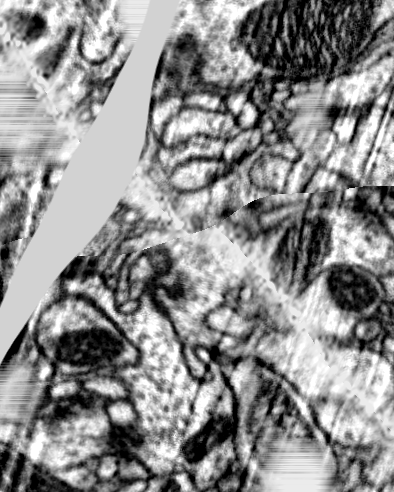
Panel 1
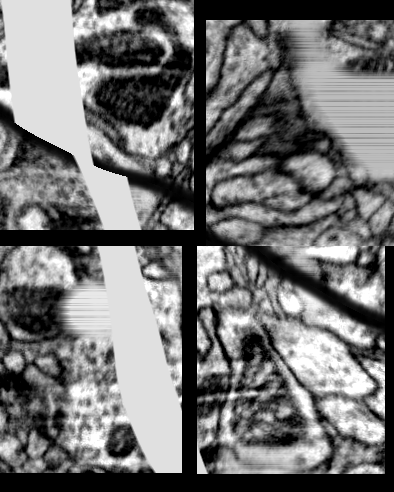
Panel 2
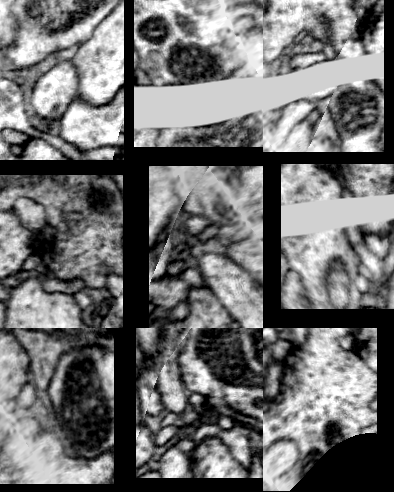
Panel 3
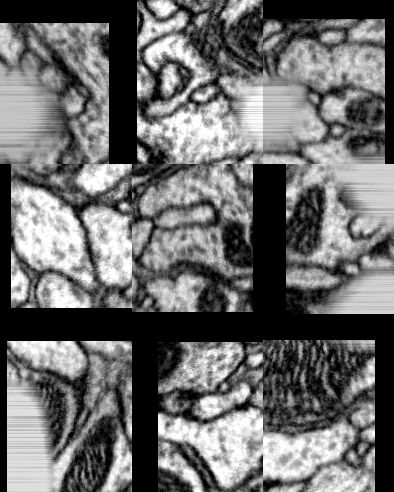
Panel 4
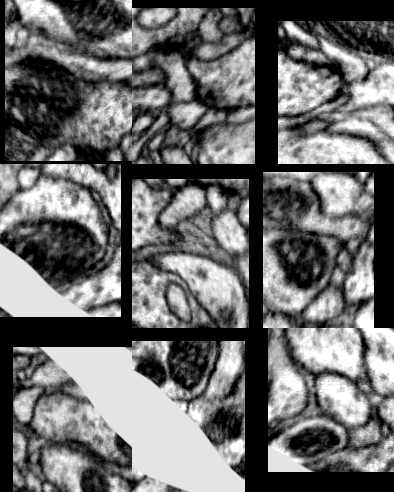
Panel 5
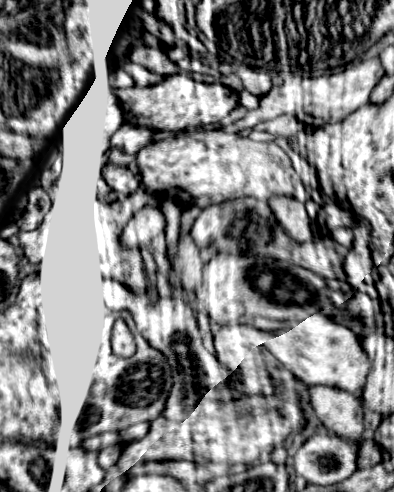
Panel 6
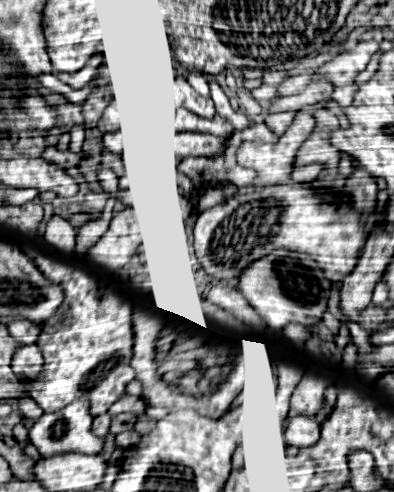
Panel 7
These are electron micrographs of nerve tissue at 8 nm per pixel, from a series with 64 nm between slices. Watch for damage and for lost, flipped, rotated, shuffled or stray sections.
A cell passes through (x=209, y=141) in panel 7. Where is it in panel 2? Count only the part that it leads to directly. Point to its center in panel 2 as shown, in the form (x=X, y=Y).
(x=235, y=231)

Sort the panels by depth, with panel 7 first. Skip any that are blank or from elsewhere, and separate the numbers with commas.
7, 1, 2, 3, 6, 5, 4

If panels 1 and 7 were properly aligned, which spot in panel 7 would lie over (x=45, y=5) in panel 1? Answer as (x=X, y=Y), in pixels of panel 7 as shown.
(x=18, y=24)

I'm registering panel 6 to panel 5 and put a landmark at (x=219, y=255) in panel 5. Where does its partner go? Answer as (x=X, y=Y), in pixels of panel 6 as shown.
(x=171, y=284)

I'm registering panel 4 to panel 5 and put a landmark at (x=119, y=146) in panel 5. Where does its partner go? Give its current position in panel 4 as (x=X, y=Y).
(x=211, y=397)

